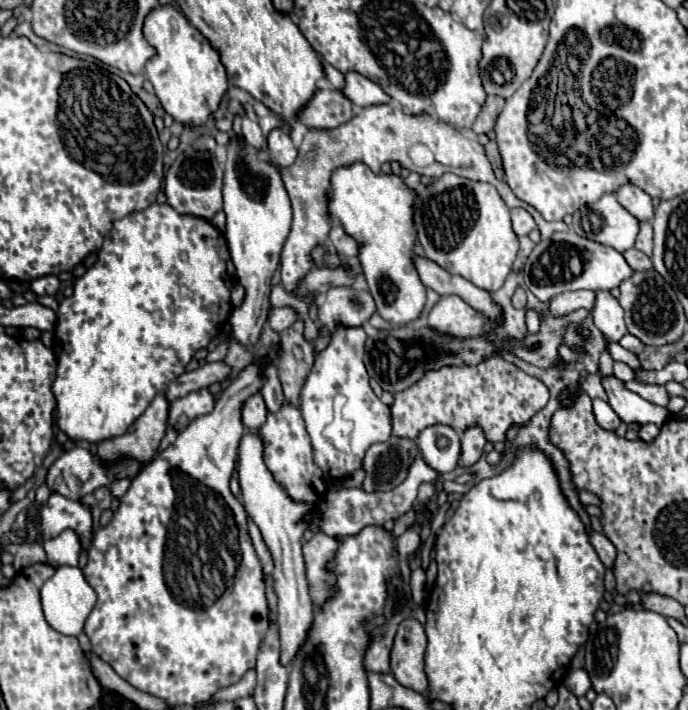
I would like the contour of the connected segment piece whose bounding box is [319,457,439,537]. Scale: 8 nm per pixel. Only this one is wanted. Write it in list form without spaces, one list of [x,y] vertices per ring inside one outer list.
[[[421,457],[415,459],[415,463],[409,469],[407,479],[395,487],[393,491],[373,491],[367,493],[363,489],[349,489],[349,487],[341,487],[341,489],[333,489],[325,495],[323,503],[321,503],[321,517],[319,517],[319,527],[321,531],[325,531],[327,535],[355,535],[359,533],[365,525],[383,525],[383,521],[389,519],[397,519],[403,513],[407,513],[417,497],[417,487],[427,481],[433,483],[439,477],[439,473],[435,469],[431,469]]]

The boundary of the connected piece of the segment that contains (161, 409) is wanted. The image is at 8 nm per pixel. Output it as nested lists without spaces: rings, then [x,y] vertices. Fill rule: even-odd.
[[[159,393],[145,409],[145,413],[139,419],[135,419],[133,425],[123,435],[101,441],[97,445],[97,455],[103,461],[111,461],[125,455],[149,463],[157,455],[159,443],[165,437],[167,421],[169,401],[163,393]]]

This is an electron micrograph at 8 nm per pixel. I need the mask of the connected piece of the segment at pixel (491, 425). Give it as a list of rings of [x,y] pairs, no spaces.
[[[489,357],[483,363],[473,367],[443,367],[439,371],[425,373],[425,377],[419,383],[395,395],[395,403],[391,405],[393,435],[415,439],[425,427],[437,423],[451,425],[457,431],[463,431],[471,425],[481,425],[487,441],[497,443],[497,441],[505,441],[505,433],[513,423],[525,425],[539,409],[545,407],[547,401],[549,401],[549,389],[539,379],[523,373],[513,363],[507,363],[503,357]]]

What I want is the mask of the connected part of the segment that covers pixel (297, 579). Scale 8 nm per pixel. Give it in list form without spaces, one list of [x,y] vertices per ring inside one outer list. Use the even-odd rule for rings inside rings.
[[[245,435],[239,445],[239,483],[243,491],[243,505],[249,517],[259,527],[263,541],[273,557],[273,587],[277,595],[277,623],[281,633],[281,661],[283,665],[291,663],[297,649],[303,645],[307,631],[313,623],[313,599],[309,595],[309,581],[305,575],[305,559],[303,559],[303,533],[305,523],[301,521],[305,513],[309,513],[309,505],[293,501],[263,463],[263,445],[261,437]]]

